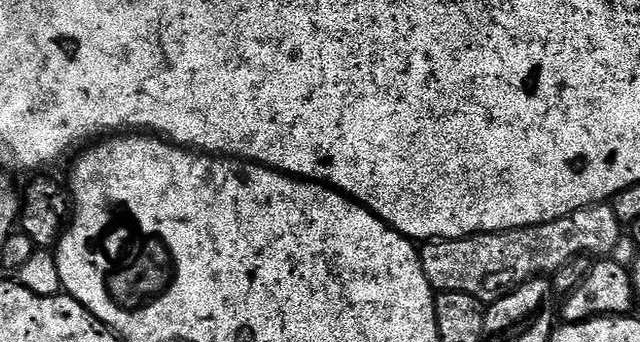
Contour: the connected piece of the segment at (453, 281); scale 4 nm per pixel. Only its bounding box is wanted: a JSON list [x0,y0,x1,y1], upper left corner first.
[419,203,621,303]

